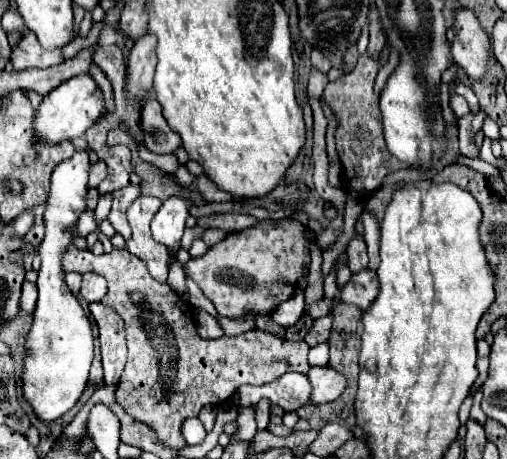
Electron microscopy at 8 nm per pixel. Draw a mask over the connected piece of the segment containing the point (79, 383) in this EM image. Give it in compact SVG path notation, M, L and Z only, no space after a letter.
M88 148L76 150L74 156L60 162L50 178L50 194L44 210L44 240L38 244L42 258L38 274L38 302L34 310L34 326L26 338L24 358L24 398L32 404L34 412L42 420L58 420L80 398L90 372L94 356L92 328L86 312L78 304L78 298L66 286L66 272L62 270L62 258L76 238L76 222L86 210L88 176L90 176Z

